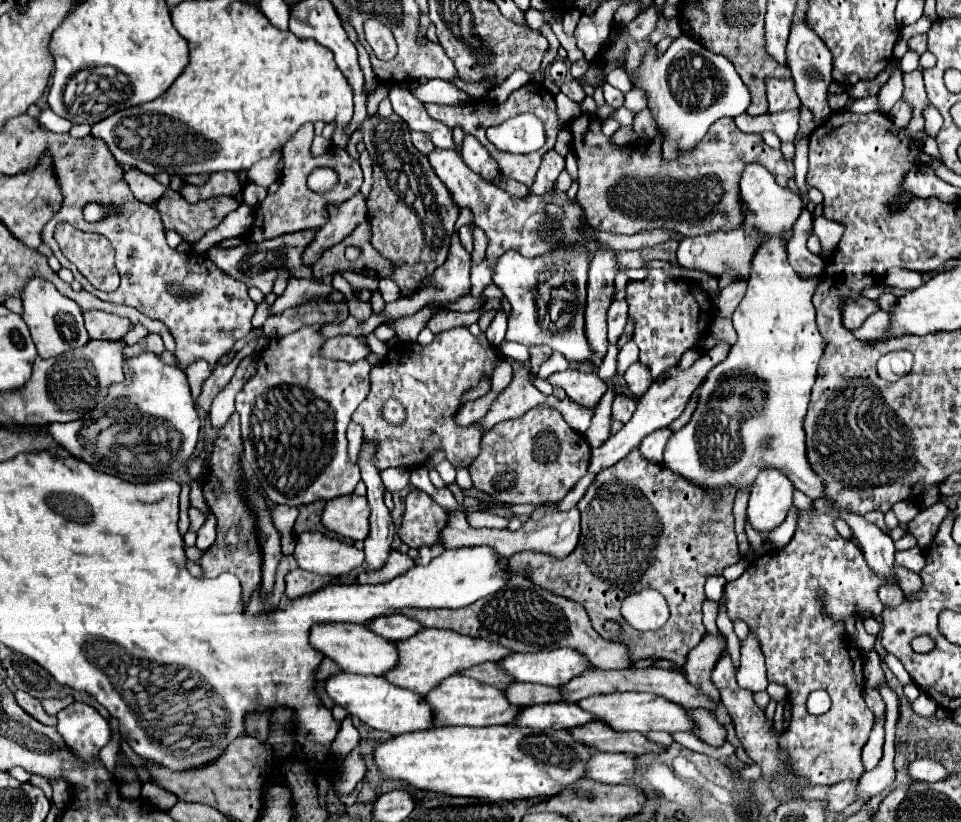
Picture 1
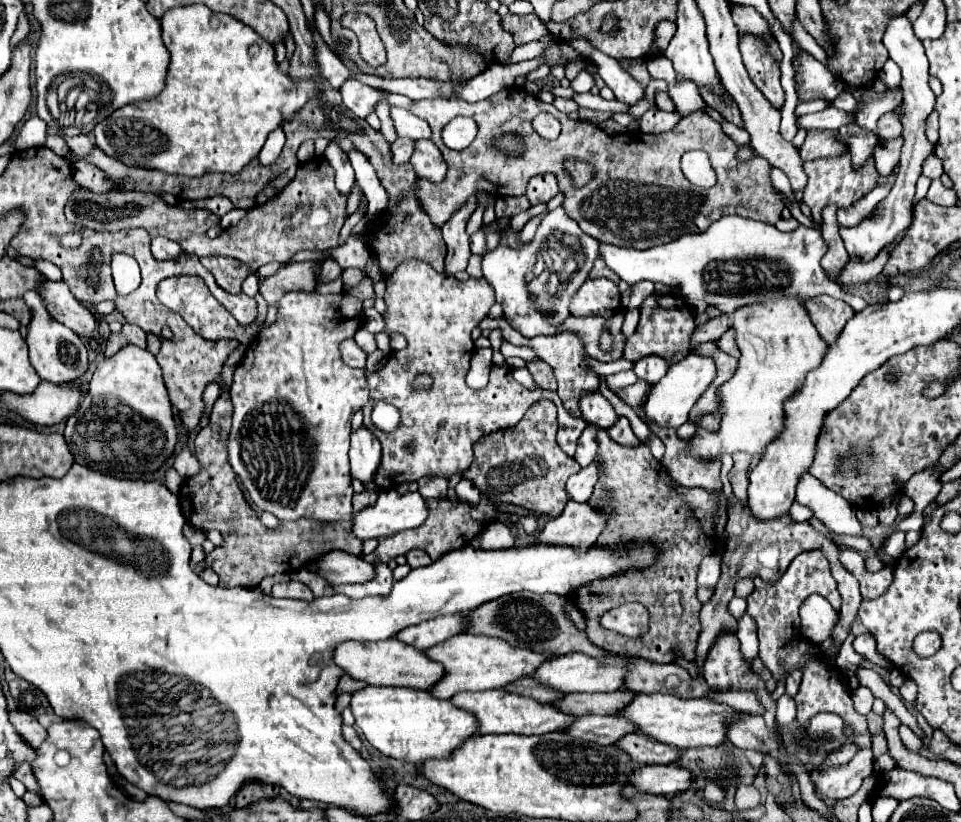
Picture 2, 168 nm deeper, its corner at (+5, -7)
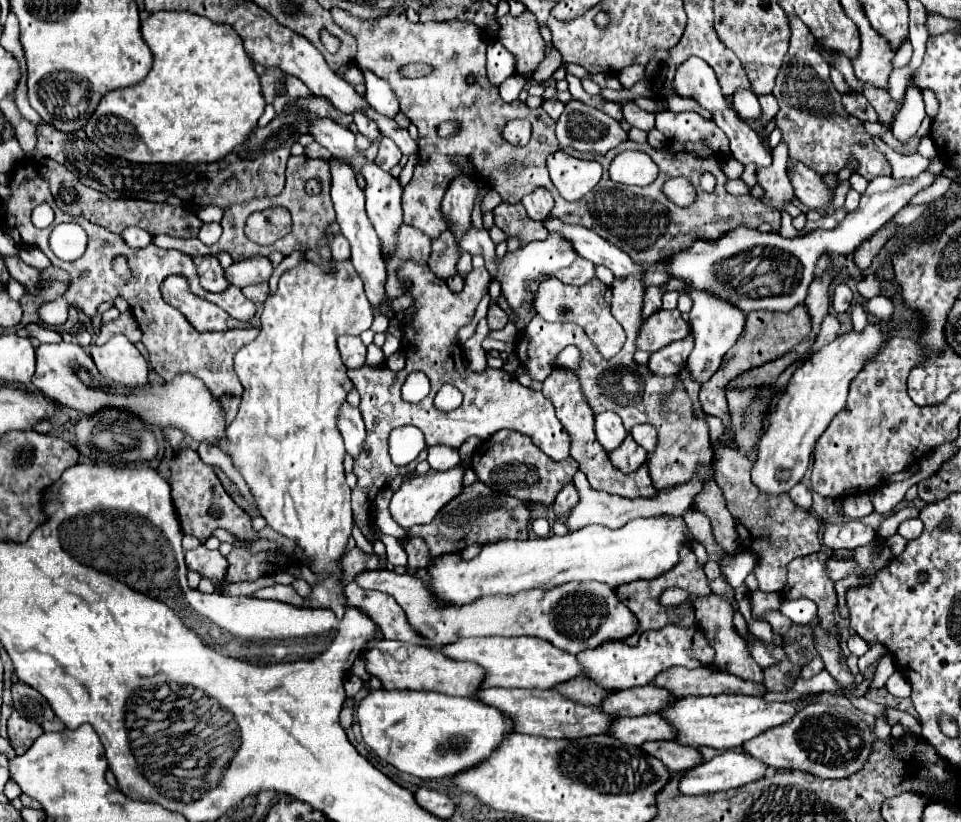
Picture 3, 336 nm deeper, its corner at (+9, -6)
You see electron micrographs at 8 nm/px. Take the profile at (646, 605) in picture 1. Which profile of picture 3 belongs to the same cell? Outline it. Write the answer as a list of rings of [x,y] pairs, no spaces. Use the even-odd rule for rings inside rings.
[[[362,570],[354,582],[360,588],[380,590],[392,594],[404,608],[408,624],[428,642],[444,646],[470,636],[538,636],[550,640],[554,646],[578,654],[580,650],[596,648],[606,640],[620,640],[636,632],[638,620],[634,614],[618,602],[610,586],[598,582],[568,582],[554,590],[528,590],[512,596],[490,596],[478,598],[466,606],[438,606],[424,588],[426,582],[410,576],[396,574],[390,570]]]

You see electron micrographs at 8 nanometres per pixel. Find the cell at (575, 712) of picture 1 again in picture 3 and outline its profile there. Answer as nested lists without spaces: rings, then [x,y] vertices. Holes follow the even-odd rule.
[[[644,714],[636,718],[616,718],[610,722],[608,736],[616,738],[618,742],[640,746],[648,740],[670,740],[670,726],[658,718],[658,714]]]

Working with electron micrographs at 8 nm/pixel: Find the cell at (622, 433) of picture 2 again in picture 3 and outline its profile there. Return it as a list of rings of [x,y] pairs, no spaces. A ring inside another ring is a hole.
[[[626,434],[622,444],[610,452],[610,460],[614,462],[614,466],[618,466],[622,472],[628,474],[628,472],[634,472],[640,464],[644,464],[646,450],[634,442],[632,434]]]

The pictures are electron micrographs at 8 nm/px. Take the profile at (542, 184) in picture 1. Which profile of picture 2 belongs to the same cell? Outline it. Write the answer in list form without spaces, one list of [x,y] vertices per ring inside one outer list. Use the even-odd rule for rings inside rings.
[[[540,175],[540,177],[530,179],[528,191],[526,191],[532,205],[548,203],[556,193],[558,193],[558,183],[554,175]]]

